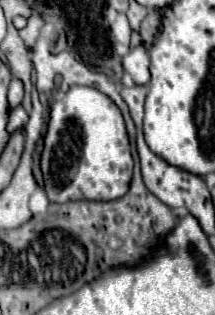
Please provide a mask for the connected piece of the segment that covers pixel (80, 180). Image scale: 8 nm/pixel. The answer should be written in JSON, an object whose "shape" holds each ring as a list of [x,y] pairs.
{"shape":[[[72,86],[62,98],[52,102],[42,152],[44,190],[50,202],[118,200],[130,188],[132,168],[134,162],[122,112],[106,94],[90,86]]]}

